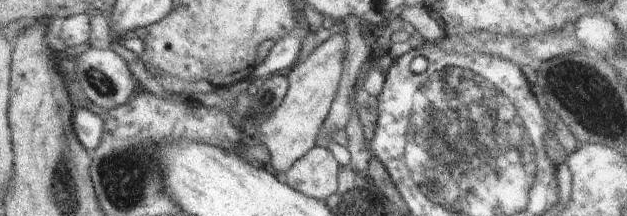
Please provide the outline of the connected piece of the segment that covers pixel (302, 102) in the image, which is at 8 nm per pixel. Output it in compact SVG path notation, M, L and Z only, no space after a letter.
M335 33L333 37L329 37L316 47L305 61L295 64L286 72L289 89L275 111L264 116L261 122L256 120L255 115L249 115L256 126L255 137L269 152L269 163L277 171L275 176L284 183L285 173L291 169L291 165L316 146L315 139L339 91L343 53L346 50L345 34Z

